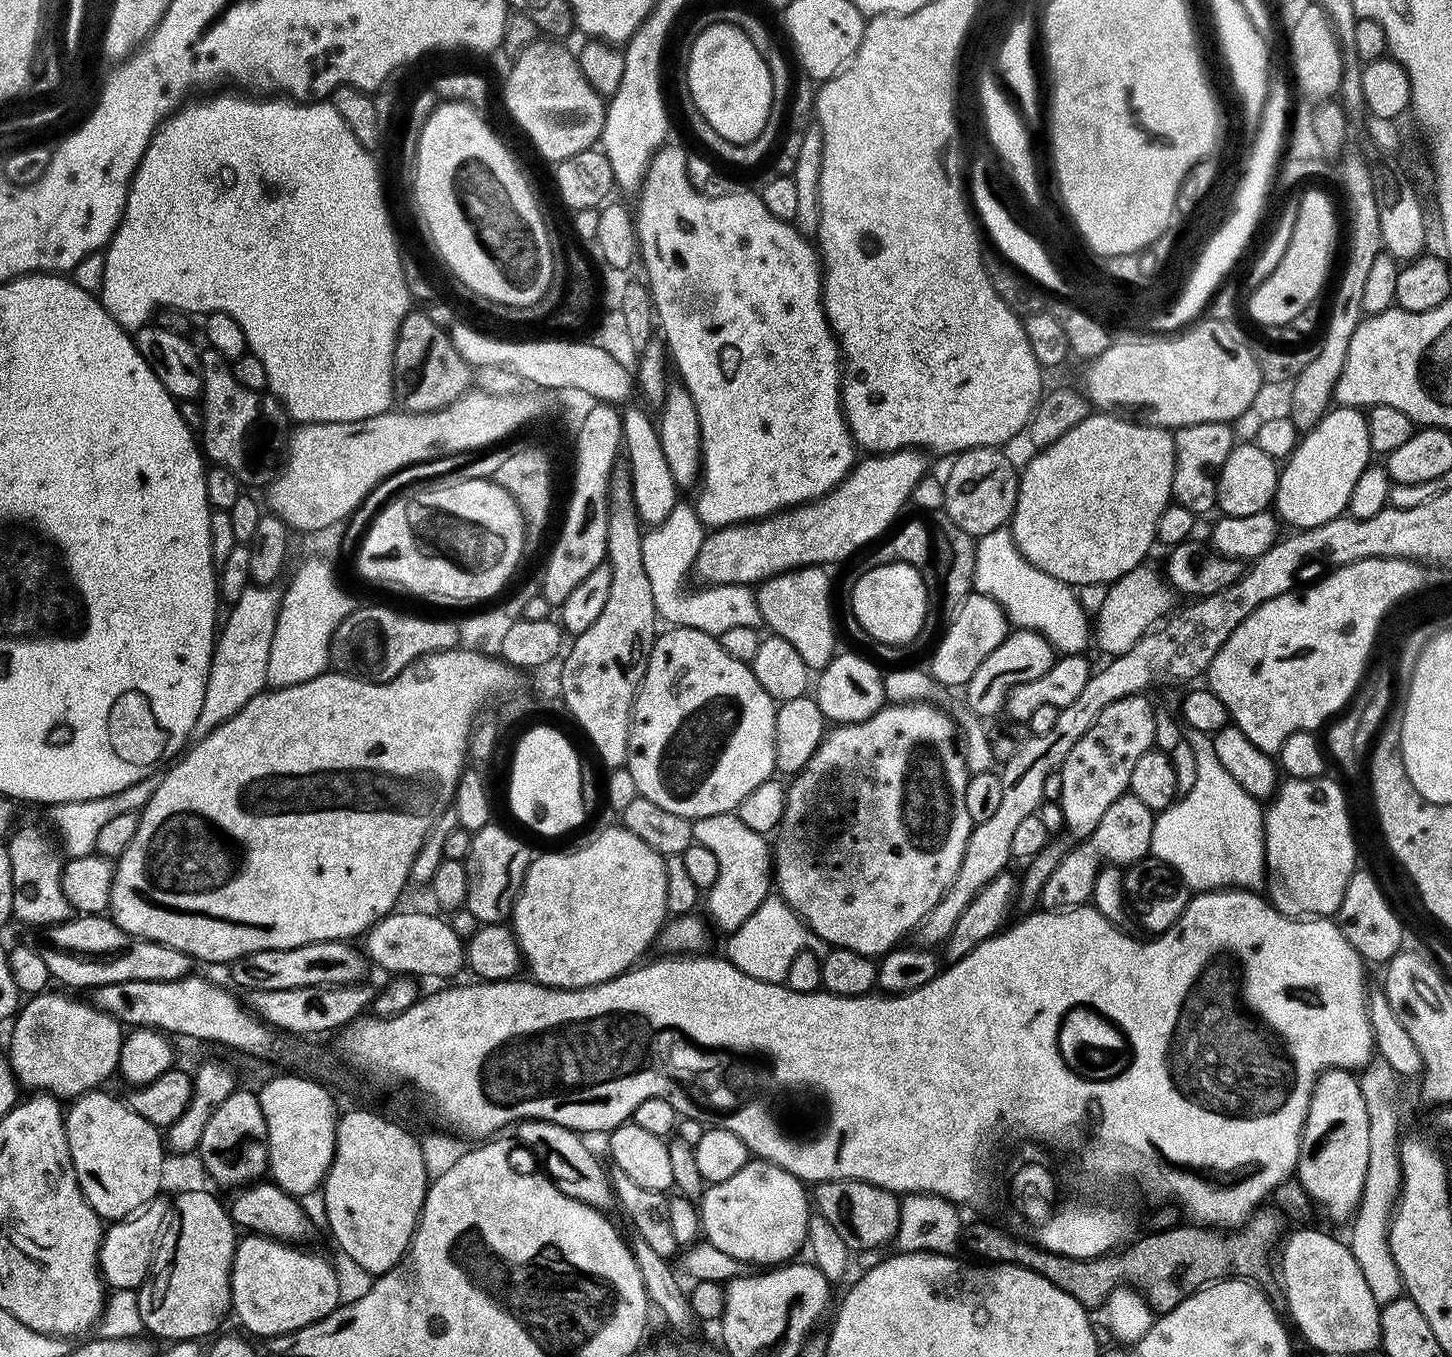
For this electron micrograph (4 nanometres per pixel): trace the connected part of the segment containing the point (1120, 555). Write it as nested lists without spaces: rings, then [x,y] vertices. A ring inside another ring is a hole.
[[[1094,414],[1094,424],[1086,422],[1086,426],[1082,426],[1084,432],[1074,431],[1074,436],[1071,436],[1069,432],[1062,434],[1062,444],[1058,442],[1058,446],[1054,446],[1054,450],[1050,450],[1050,454],[1046,458],[1037,458],[1036,455],[1033,455],[1029,459],[1029,464],[1022,468],[1018,476],[1016,509],[1013,510],[1010,521],[1010,531],[1014,542],[1020,553],[1031,564],[1038,566],[1038,570],[1042,570],[1046,574],[1073,586],[1081,586],[1080,584],[1104,584],[1103,586],[1108,586],[1120,580],[1130,570],[1141,567],[1147,561],[1144,559],[1147,558],[1152,544],[1157,543],[1156,527],[1158,526],[1158,518],[1162,518],[1162,510],[1166,510],[1166,506],[1173,499],[1172,483],[1176,473],[1176,442],[1173,433],[1167,428],[1149,426],[1147,423],[1144,423],[1145,425],[1131,424],[1130,421],[1119,420],[1116,416],[1119,415]],[[1092,426],[1096,426],[1096,438],[1092,436],[1092,440],[1090,440],[1088,436],[1080,436],[1080,434],[1088,434],[1088,430],[1094,430]],[[1080,438],[1084,438],[1084,442],[1092,442],[1092,444],[1084,444],[1084,450],[1088,450],[1088,452],[1068,452],[1068,450],[1082,450],[1082,448],[1072,448],[1072,446],[1082,446]]]

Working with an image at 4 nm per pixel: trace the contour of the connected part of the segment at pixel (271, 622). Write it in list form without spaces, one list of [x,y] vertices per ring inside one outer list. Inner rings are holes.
[[[250,586],[244,591],[242,598],[235,600],[229,607],[232,609],[229,610],[228,617],[225,620],[223,617],[218,628],[216,649],[212,651],[210,674],[206,682],[206,698],[202,698],[202,710],[196,719],[194,732],[197,737],[213,732],[219,724],[226,722],[234,714],[238,714],[238,710],[242,710],[242,706],[246,706],[246,702],[250,702],[250,698],[265,691],[266,685],[269,683],[270,642],[274,642],[281,595],[281,589],[279,587],[276,589],[276,586]]]

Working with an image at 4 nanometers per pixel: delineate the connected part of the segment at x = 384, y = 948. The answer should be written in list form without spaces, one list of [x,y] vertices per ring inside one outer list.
[[[400,912],[391,914],[372,925],[366,933],[368,948],[366,956],[373,965],[385,968],[388,974],[403,974],[413,978],[420,976],[456,976],[466,968],[466,944],[460,939],[460,935],[452,929],[451,923],[443,915],[431,916],[428,912]]]

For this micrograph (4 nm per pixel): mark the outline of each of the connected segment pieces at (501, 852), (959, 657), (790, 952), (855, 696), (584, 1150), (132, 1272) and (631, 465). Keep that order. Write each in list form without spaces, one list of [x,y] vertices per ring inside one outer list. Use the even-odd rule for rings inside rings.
[[[490,822],[485,828],[474,833],[472,845],[466,857],[468,870],[468,902],[466,907],[470,910],[470,914],[474,914],[474,918],[480,920],[481,925],[502,924],[511,917],[512,907],[516,905],[516,899],[520,897],[524,879],[533,859],[534,852],[531,852],[518,837],[511,836],[504,828],[499,828],[496,822]]]
[[[973,591],[966,602],[953,615],[953,620],[928,666],[929,673],[945,688],[965,687],[982,662],[1002,644],[1010,631],[1010,621],[994,600]]]
[[[769,895],[762,906],[738,930],[727,937],[727,959],[731,960],[738,970],[751,972],[754,978],[765,980],[771,984],[781,983],[781,974],[787,973],[790,962],[802,951],[809,947],[810,933],[808,925],[796,915],[796,911],[779,895]],[[780,972],[780,976],[778,973]]]
[[[843,652],[833,656],[825,668],[819,669],[820,681],[817,684],[815,681],[814,684],[814,695],[825,721],[836,726],[861,724],[886,704],[886,699],[884,700],[886,680],[882,672],[880,676],[879,670],[866,657],[859,656],[856,652]]]
[[[522,1120],[515,1125],[514,1132],[517,1141],[520,1139],[526,1147],[533,1148],[536,1152],[544,1152],[543,1171],[552,1185],[562,1190],[562,1194],[591,1208],[608,1210],[608,1207],[613,1207],[614,1197],[609,1173],[606,1168],[604,1172],[599,1158],[588,1149],[588,1144],[584,1141],[587,1139],[581,1133],[545,1120]]]
[[[157,1198],[148,1205],[141,1208],[139,1212],[131,1215],[126,1220],[117,1220],[107,1225],[104,1239],[100,1241],[100,1274],[109,1289],[131,1288],[139,1289],[140,1285],[148,1279],[152,1270],[152,1258],[156,1254],[160,1236],[160,1227],[164,1224],[164,1219],[170,1216],[170,1204],[164,1198]]]
[[[625,403],[620,410],[621,424],[623,426],[622,444],[625,448],[626,456],[628,452],[628,461],[626,462],[629,469],[629,476],[632,480],[632,500],[635,502],[636,513],[641,523],[648,526],[655,526],[662,524],[670,516],[670,512],[672,512],[674,506],[680,500],[680,495],[678,495],[680,494],[680,488],[670,472],[670,466],[666,463],[666,456],[661,448],[659,431],[655,426],[653,417],[651,420],[644,410],[646,408],[641,403],[638,403],[639,405],[634,403]]]

